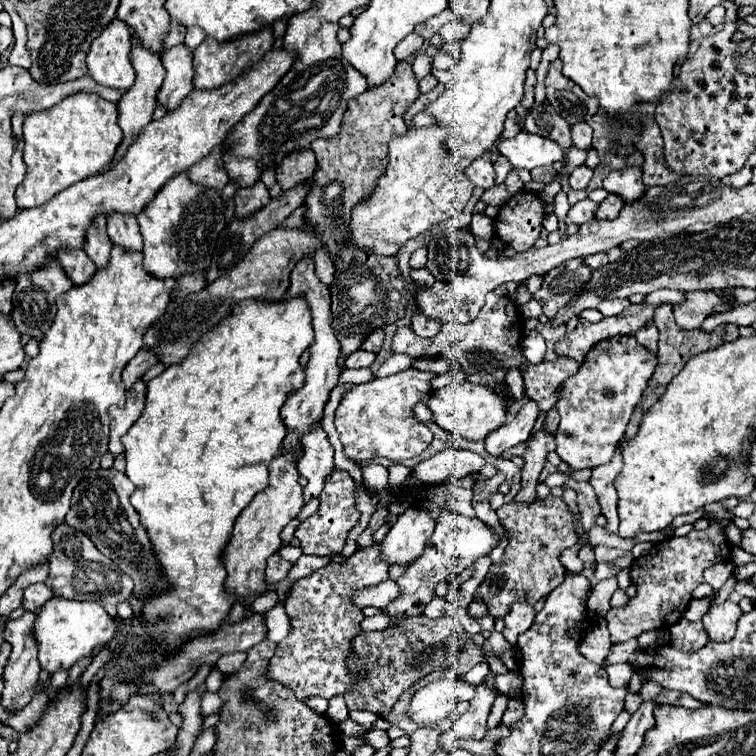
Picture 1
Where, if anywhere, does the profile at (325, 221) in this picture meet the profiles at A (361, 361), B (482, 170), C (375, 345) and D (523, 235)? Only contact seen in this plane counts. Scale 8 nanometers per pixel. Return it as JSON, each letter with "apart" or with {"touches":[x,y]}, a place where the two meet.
{"A":{"touches":[350,354]},"B":"apart","C":{"touches":[369,335]},"D":"apart"}

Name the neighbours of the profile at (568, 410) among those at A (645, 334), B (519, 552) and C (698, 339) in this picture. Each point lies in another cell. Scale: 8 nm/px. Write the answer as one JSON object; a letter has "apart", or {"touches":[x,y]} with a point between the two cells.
{"A":{"touches":[644,345]},"B":"apart","C":{"touches":[642,394]}}

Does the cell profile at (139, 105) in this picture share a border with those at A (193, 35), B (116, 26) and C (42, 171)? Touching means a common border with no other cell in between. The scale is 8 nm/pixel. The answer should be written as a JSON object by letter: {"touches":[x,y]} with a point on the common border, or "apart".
{"A":"apart","B":{"touches":[132,62]},"C":{"touches":[122,133]}}

